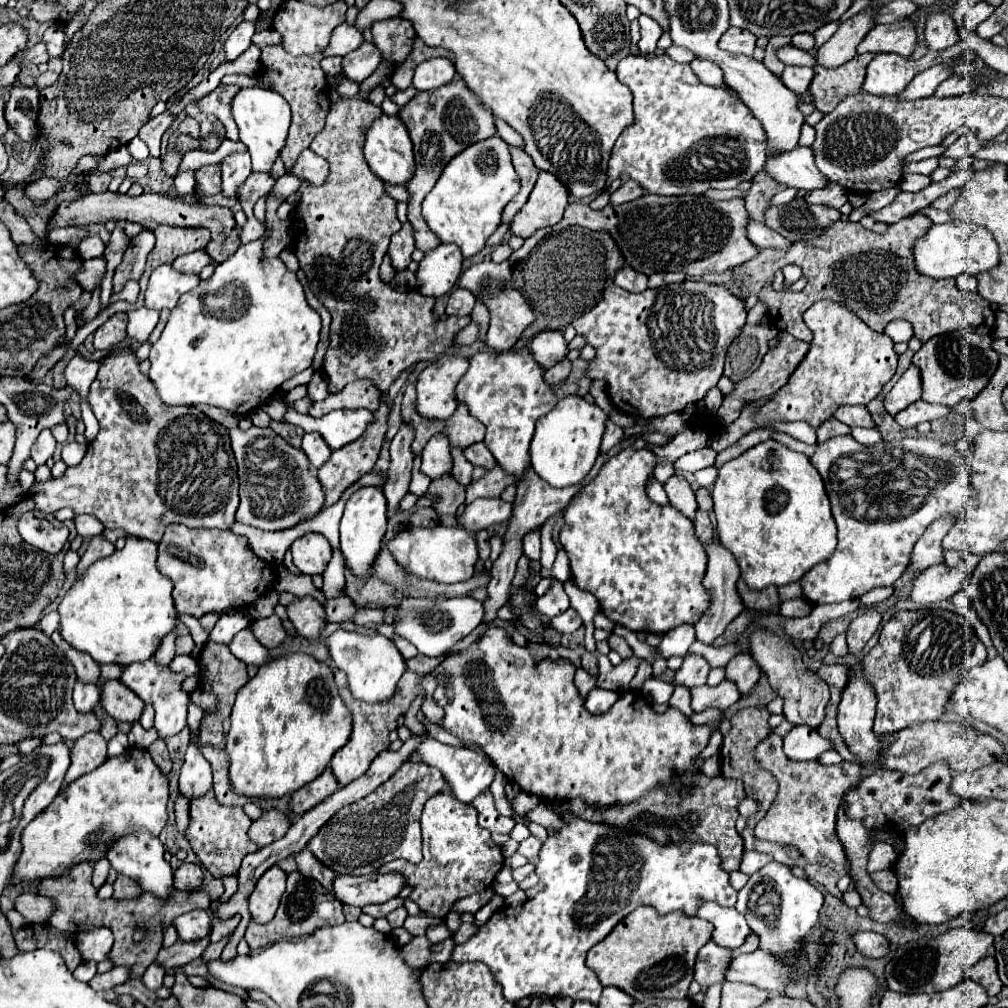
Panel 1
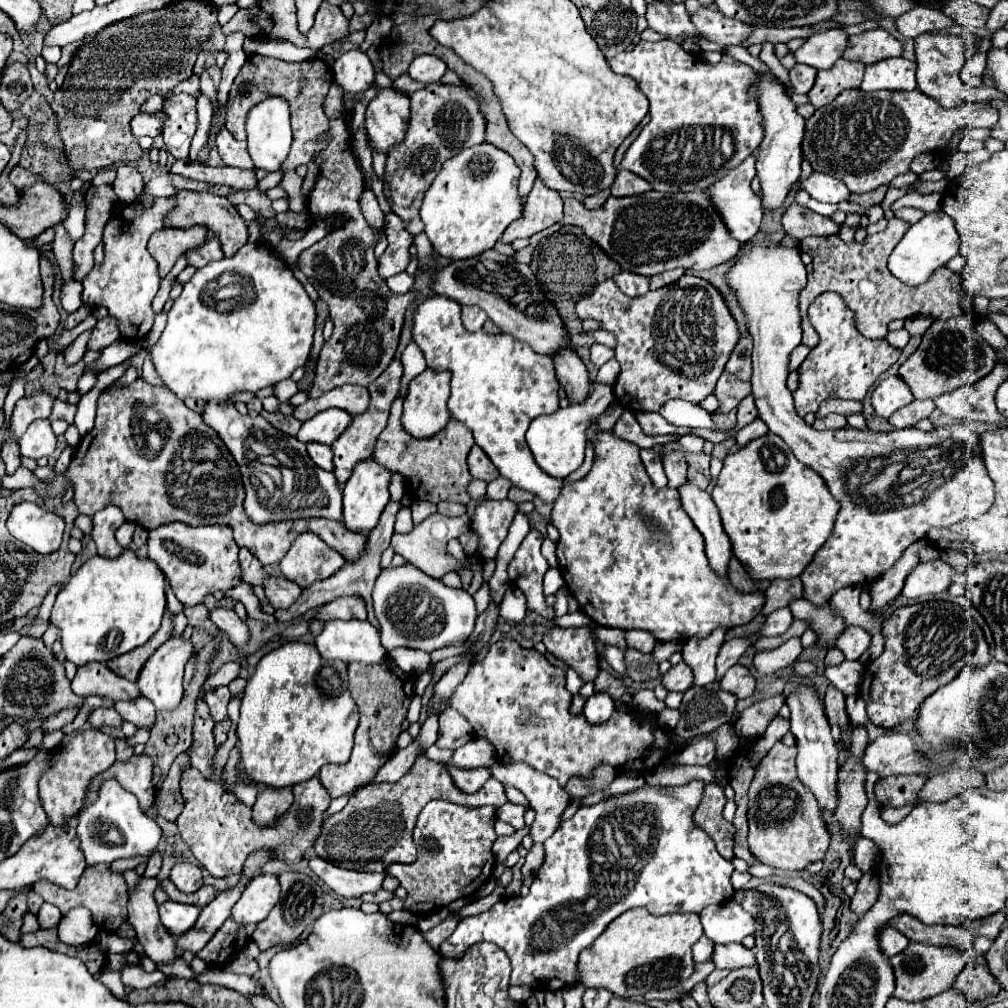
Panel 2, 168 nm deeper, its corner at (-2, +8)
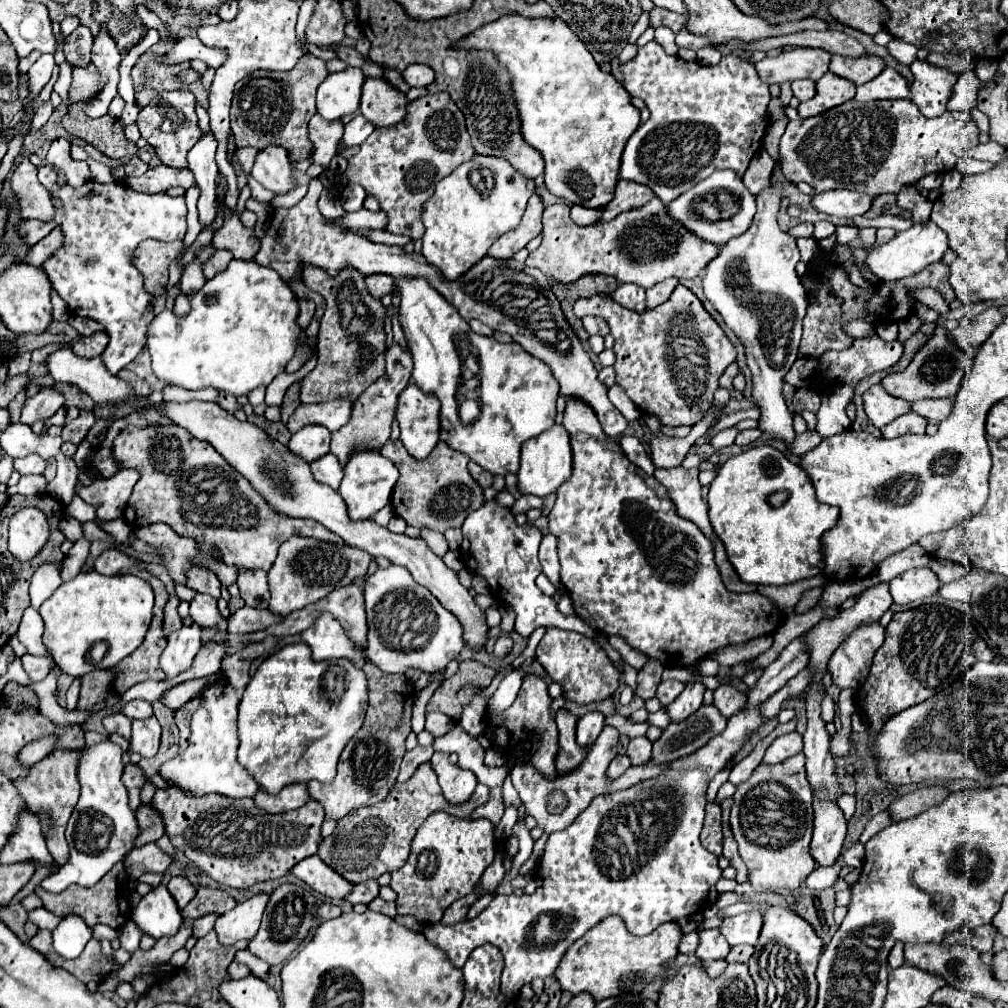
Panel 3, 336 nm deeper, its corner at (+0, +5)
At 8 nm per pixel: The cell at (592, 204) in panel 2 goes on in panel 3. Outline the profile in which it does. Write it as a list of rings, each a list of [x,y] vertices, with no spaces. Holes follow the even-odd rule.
[[[572,205],[570,217],[572,217],[572,221],[574,221],[576,225],[592,225],[592,223],[596,223],[596,221],[600,219],[602,211],[604,211],[604,209],[586,209],[586,207],[582,207],[582,205]]]

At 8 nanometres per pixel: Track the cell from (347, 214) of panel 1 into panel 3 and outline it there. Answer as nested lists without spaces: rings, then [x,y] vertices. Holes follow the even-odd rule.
[[[306,265],[302,269],[302,281],[308,289],[320,293],[326,301],[326,313],[320,321],[318,335],[318,365],[302,379],[302,403],[320,403],[332,399],[356,399],[372,381],[384,375],[384,353],[386,353],[386,333],[384,319],[386,307],[380,299],[370,297],[362,273],[354,273],[354,269],[342,269],[338,277],[330,277],[322,273],[322,269],[314,269],[314,265]],[[356,305],[364,305],[364,313],[356,309]],[[352,325],[352,327],[350,327]]]

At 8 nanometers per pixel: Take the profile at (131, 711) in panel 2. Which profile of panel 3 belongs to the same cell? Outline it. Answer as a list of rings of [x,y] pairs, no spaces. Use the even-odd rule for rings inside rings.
[[[148,717],[146,721],[132,721],[132,743],[130,751],[136,751],[144,757],[154,757],[160,745],[160,725],[156,717]]]

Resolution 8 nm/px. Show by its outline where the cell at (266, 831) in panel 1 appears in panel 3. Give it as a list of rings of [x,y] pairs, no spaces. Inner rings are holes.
[[[302,783],[288,785],[276,795],[258,791],[254,797],[254,803],[268,813],[286,813],[290,809],[302,807],[306,801],[308,801],[308,791],[306,791],[306,785],[302,785]]]

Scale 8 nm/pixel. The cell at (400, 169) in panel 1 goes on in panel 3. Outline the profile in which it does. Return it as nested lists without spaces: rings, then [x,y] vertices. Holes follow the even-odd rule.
[[[366,79],[362,87],[360,113],[376,129],[398,125],[406,117],[408,99],[386,79]]]

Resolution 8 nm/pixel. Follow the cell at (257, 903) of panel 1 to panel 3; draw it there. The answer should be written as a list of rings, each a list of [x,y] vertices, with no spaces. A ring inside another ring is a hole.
[[[260,893],[246,899],[244,903],[238,903],[234,909],[230,909],[230,913],[220,915],[214,927],[220,943],[234,945],[240,939],[252,939],[260,929],[262,913],[268,905],[268,899],[270,897],[266,893]]]

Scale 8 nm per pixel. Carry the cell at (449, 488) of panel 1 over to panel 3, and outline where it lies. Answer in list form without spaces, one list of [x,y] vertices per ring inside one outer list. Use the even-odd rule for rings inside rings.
[[[388,439],[386,445],[382,445],[380,453],[386,459],[390,459],[400,471],[400,477],[392,491],[392,507],[394,507],[394,513],[402,517],[408,525],[414,525],[418,529],[430,527],[444,533],[450,527],[460,527],[468,513],[484,505],[482,489],[470,477],[466,467],[470,459],[466,459],[464,453],[450,449],[450,445],[446,445],[444,441],[440,441],[434,447],[434,451],[422,461],[410,457],[404,445],[392,439]]]

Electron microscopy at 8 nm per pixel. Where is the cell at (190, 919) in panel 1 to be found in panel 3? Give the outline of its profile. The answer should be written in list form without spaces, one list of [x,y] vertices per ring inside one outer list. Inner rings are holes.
[[[154,887],[132,911],[134,923],[140,931],[152,935],[154,939],[170,937],[178,933],[184,917],[166,887]]]

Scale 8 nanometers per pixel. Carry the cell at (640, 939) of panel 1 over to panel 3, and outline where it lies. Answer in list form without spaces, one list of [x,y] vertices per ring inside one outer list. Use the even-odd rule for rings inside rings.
[[[606,917],[566,951],[556,969],[556,979],[564,991],[570,991],[572,995],[588,991],[596,1001],[642,993],[646,983],[668,975],[668,965],[678,955],[682,935],[682,927],[670,921],[646,937],[634,937],[620,917]]]

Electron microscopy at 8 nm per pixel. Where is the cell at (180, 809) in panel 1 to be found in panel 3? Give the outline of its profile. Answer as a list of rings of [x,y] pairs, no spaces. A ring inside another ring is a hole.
[[[150,803],[142,805],[136,811],[136,819],[138,819],[138,825],[140,825],[140,835],[138,835],[138,841],[136,841],[138,847],[146,845],[150,841],[156,841],[156,839],[160,839],[166,833],[162,815]]]

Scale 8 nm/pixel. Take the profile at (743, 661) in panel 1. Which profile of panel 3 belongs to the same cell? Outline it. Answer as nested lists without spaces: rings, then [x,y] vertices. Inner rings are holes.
[[[720,685],[714,691],[714,705],[724,717],[732,717],[742,705],[746,705],[746,693],[738,691],[734,685]]]

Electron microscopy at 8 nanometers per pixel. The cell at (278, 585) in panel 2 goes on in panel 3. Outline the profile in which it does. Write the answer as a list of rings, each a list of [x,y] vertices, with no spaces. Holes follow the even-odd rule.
[[[240,569],[238,575],[240,595],[246,605],[254,609],[268,609],[270,601],[270,587],[266,581],[266,571],[262,569]]]

